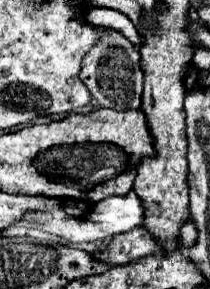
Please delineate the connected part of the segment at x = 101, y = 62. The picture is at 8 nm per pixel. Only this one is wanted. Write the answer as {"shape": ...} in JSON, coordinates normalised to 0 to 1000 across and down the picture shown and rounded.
{"shape":[[[505,97],[495,125],[476,125],[476,152],[448,152],[448,166],[419,173],[419,187],[400,194],[381,235],[381,277],[419,304],[467,374],[533,374],[533,381],[667,374],[686,256],[667,242],[657,166],[629,145],[610,145],[581,118]]]}

